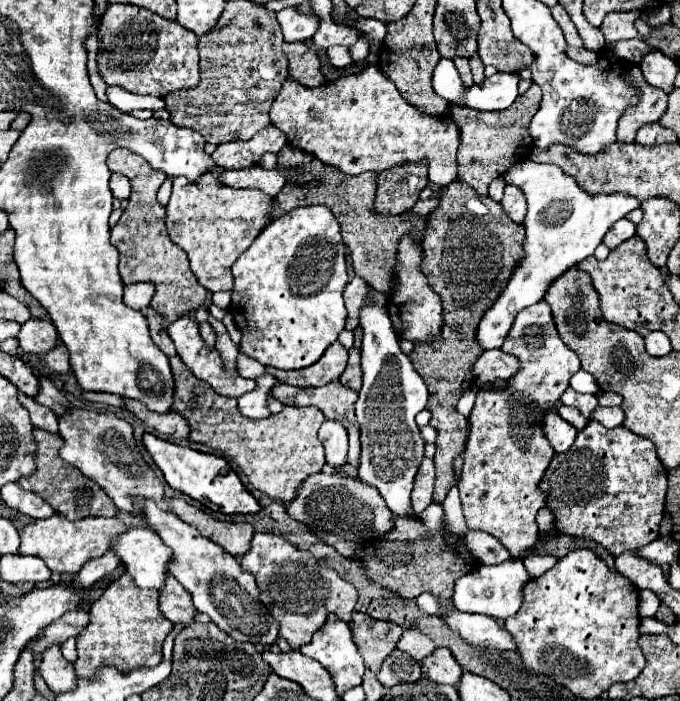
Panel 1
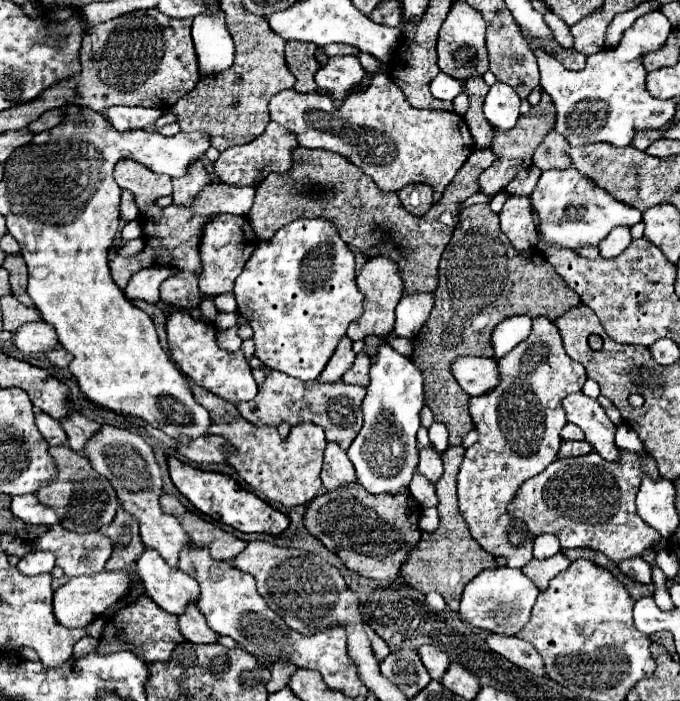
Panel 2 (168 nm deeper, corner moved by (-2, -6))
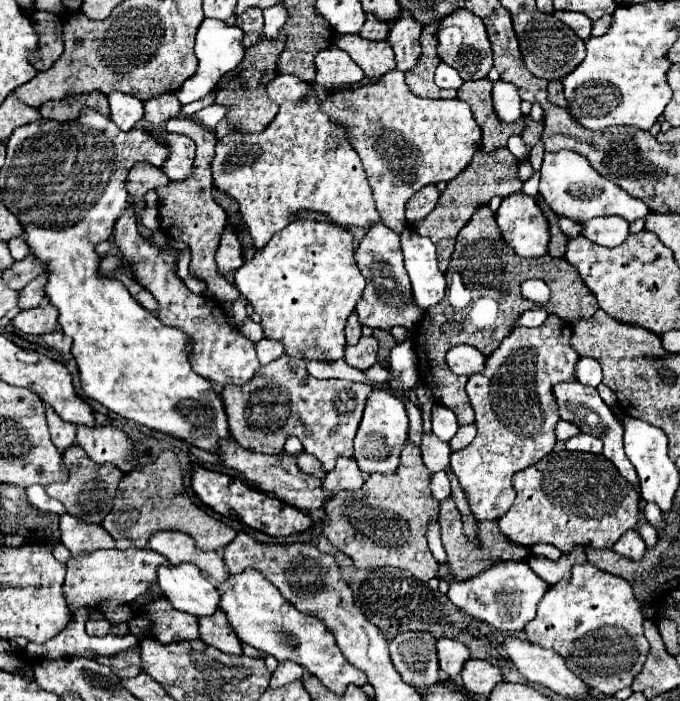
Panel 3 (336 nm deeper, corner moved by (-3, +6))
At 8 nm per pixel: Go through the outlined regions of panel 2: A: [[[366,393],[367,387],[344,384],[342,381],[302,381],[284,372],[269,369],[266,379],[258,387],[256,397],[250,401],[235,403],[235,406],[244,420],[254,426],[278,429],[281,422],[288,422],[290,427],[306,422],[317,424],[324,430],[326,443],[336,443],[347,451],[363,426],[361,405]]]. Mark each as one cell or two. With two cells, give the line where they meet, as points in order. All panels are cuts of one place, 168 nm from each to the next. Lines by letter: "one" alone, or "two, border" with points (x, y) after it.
A: one

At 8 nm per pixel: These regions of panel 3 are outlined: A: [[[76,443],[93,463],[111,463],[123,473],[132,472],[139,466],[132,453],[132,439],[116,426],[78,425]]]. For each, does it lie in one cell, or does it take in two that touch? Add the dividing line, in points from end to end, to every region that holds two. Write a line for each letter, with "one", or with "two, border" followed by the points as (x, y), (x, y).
A: one

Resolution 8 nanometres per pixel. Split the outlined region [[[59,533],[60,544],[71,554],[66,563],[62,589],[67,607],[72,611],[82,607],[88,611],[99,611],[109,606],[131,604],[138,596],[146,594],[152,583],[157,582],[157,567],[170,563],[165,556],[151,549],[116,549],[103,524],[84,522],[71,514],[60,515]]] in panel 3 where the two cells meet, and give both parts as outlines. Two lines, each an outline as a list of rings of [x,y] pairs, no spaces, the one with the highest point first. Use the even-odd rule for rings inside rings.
[[[71,514],[60,515],[59,533],[60,544],[69,550],[71,557],[115,548],[115,542],[103,524],[84,522]]]
[[[116,548],[95,550],[84,556],[71,557],[66,563],[66,576],[62,585],[63,595],[70,610],[85,608],[99,611],[106,607],[131,604],[138,596],[146,594],[152,583],[157,582],[157,567],[170,562],[153,550],[127,550]]]

